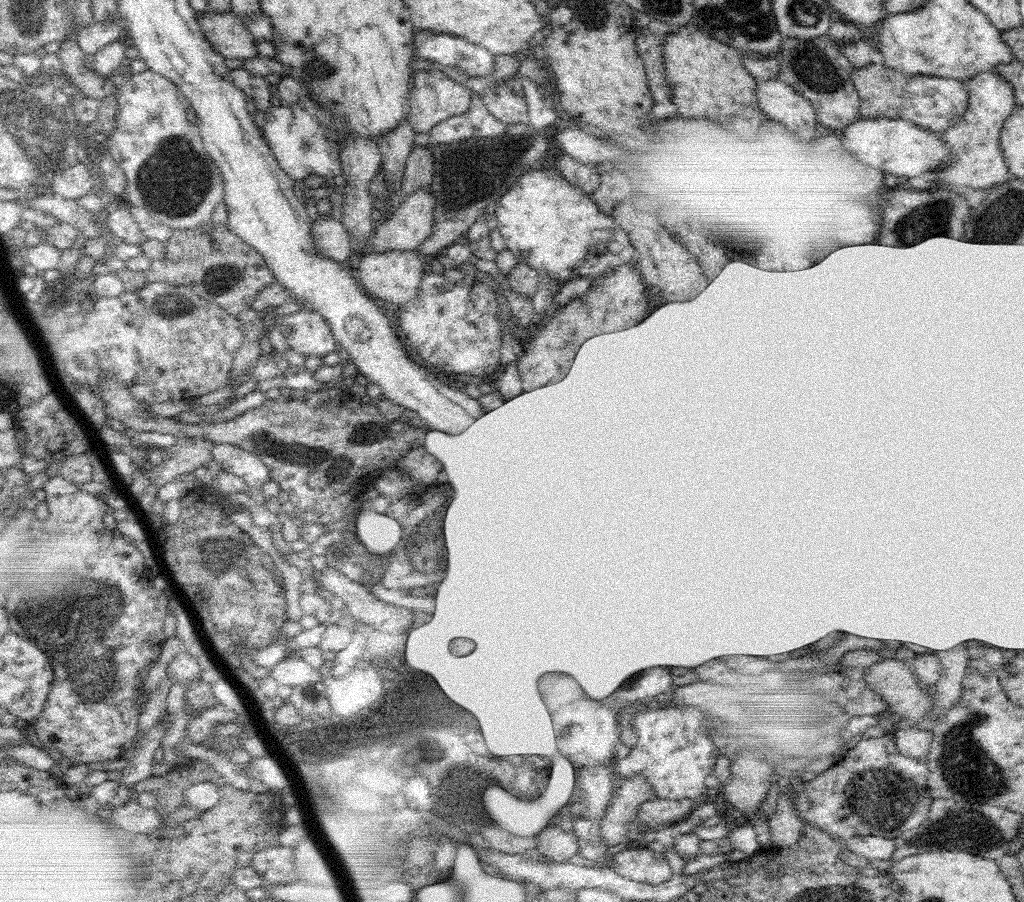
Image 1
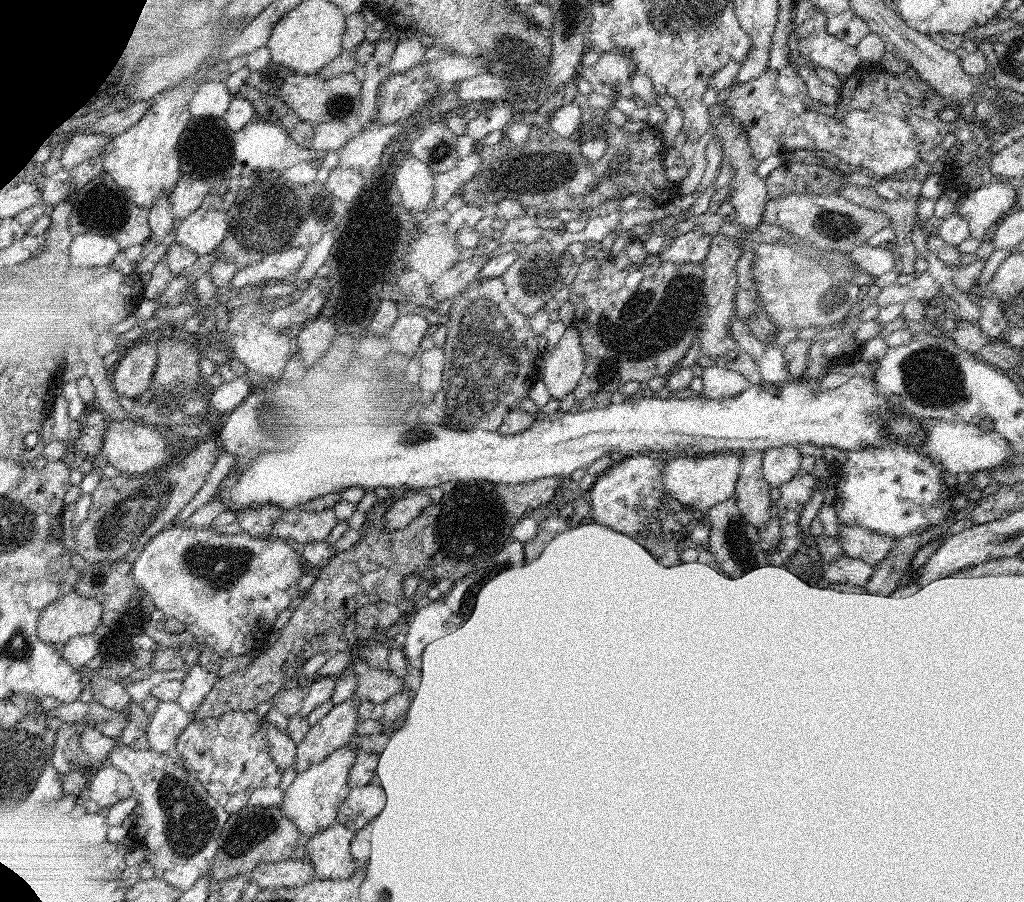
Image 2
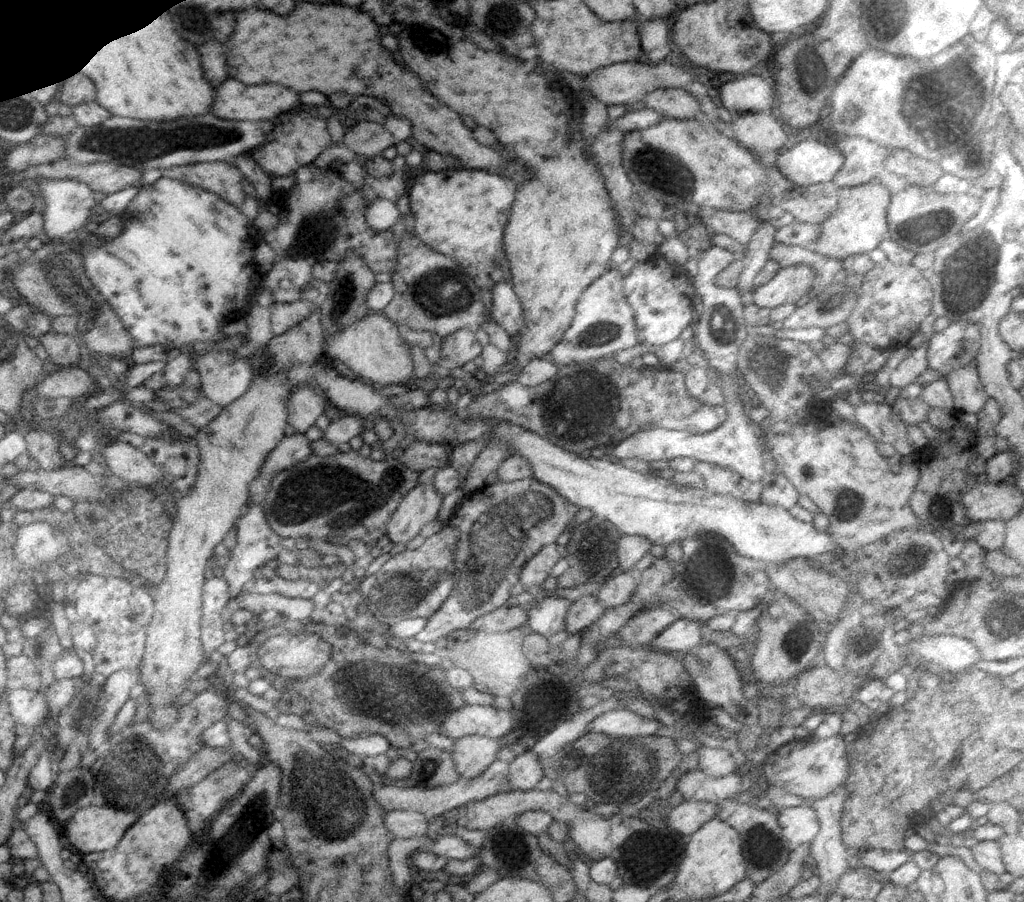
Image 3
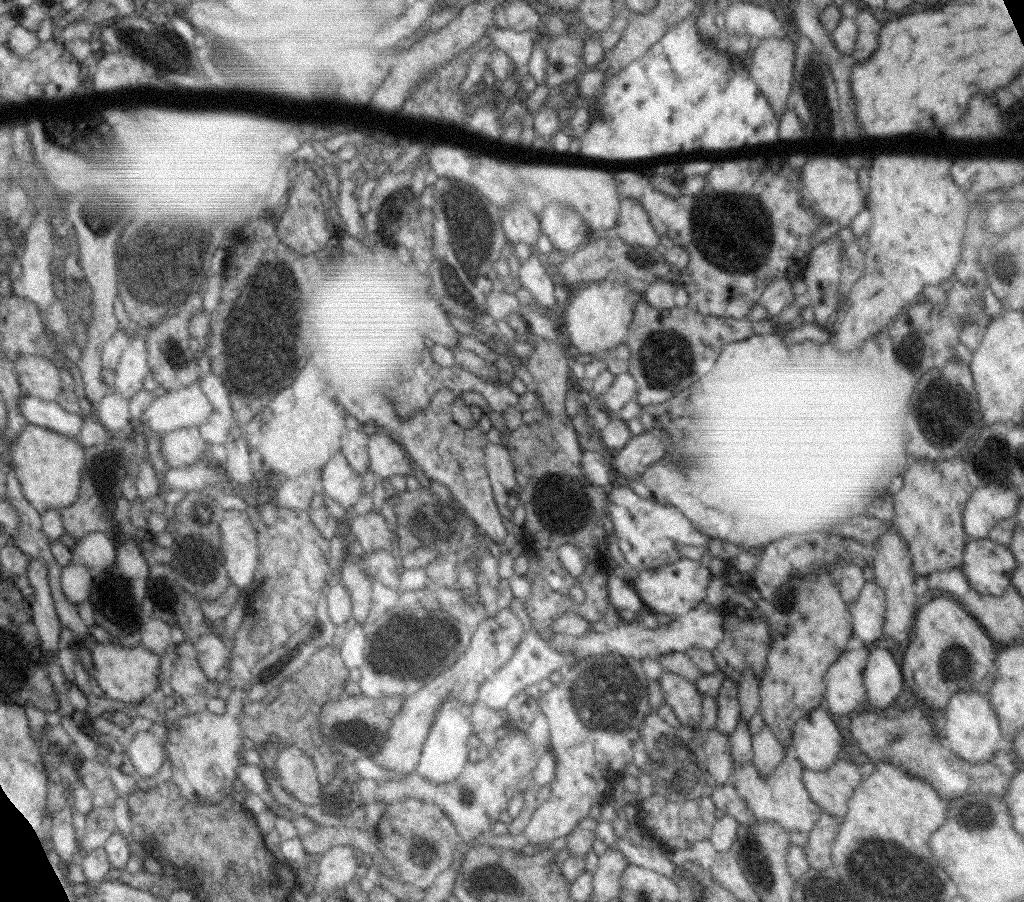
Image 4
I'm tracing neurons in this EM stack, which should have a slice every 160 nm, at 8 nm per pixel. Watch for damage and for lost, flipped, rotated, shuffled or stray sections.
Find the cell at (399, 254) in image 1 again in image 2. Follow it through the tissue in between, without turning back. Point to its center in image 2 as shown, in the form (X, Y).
(698, 484)

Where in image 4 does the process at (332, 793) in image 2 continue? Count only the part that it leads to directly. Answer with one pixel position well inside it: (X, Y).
(782, 797)

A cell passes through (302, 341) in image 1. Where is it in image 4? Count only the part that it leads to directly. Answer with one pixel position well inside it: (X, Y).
(566, 230)

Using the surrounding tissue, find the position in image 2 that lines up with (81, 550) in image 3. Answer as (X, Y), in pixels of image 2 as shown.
(850, 166)

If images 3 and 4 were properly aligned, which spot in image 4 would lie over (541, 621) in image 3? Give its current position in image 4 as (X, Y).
(344, 473)

